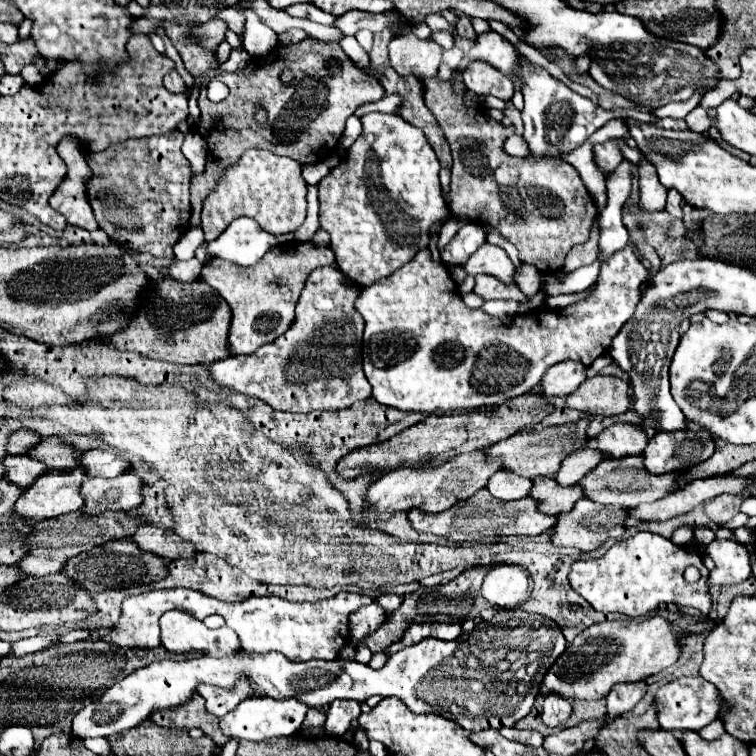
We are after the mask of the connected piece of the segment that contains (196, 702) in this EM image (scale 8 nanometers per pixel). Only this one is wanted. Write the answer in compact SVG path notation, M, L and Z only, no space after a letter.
M194 695L194 699L186 703L186 707L174 707L174 711L160 711L158 715L152 715L152 721L160 727L176 727L176 729L198 727L216 745L226 745L230 741L228 737L222 735L216 715L206 711L204 699L200 695Z

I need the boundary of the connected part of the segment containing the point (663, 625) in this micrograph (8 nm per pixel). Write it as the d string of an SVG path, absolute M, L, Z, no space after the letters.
M650 617L642 623L638 621L604 621L604 623L594 623L592 627L584 629L570 645L568 649L558 657L558 661L548 669L540 693L548 695L550 691L558 691L564 699L580 699L580 701L592 701L592 699L602 699L608 695L610 687L614 683L624 683L624 681L644 681L646 677L660 673L674 665L680 657L680 635L700 635L706 633L712 627L714 621L704 621L704 623L692 623L686 627L674 627L662 617Z

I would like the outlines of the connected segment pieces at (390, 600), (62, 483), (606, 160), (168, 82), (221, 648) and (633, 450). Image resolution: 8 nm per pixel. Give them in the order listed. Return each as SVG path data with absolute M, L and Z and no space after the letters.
M380 595L380 597L378 597L378 603L380 603L388 613L392 613L392 611L396 611L396 609L402 605L402 597L400 597L400 595Z
M82 467L72 471L48 471L38 483L28 487L22 499L18 499L14 513L24 519L40 521L78 511L84 507L80 489L86 477L88 475Z
M604 141L604 143L598 143L594 149L594 163L600 167L600 171L604 173L612 173L622 161L622 151L620 147L614 143L614 141Z
M173 70L168 73L163 80L163 85L172 93L183 93L187 86L177 71Z
M168 611L160 619L162 645L172 653L204 651L210 657L226 657L240 649L238 637L230 627L208 629L202 621L184 611Z
M614 423L602 431L598 439L598 449L608 457L620 459L626 455L642 455L648 445L648 435L644 425L636 423Z

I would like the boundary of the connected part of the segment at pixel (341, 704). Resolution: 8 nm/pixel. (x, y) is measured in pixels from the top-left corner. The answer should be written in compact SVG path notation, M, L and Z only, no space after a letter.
M334 701L328 709L324 729L330 737L340 737L350 729L350 723L360 715L360 705L350 701Z

